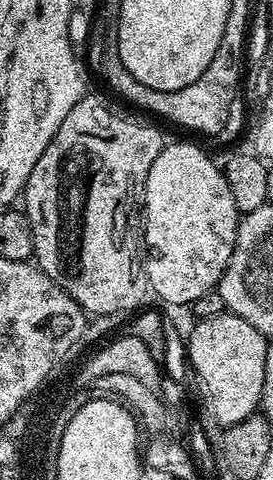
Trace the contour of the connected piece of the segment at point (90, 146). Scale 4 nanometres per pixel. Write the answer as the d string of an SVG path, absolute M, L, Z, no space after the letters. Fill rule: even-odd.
M85 97L72 111L68 119L60 123L54 140L46 149L46 157L54 160L54 169L62 173L70 165L70 157L66 153L94 153L94 166L86 177L86 189L90 198L82 205L82 243L78 249L82 255L82 273L76 279L64 279L60 282L63 289L74 301L83 306L85 312L94 313L126 313L129 309L137 310L142 300L148 297L148 282L143 258L138 257L140 249L140 198L146 192L148 171L152 171L152 163L156 163L156 155L164 147L162 133L154 125L141 125L138 121L129 121L126 117L114 113L110 105L103 108L98 101L87 101Z

